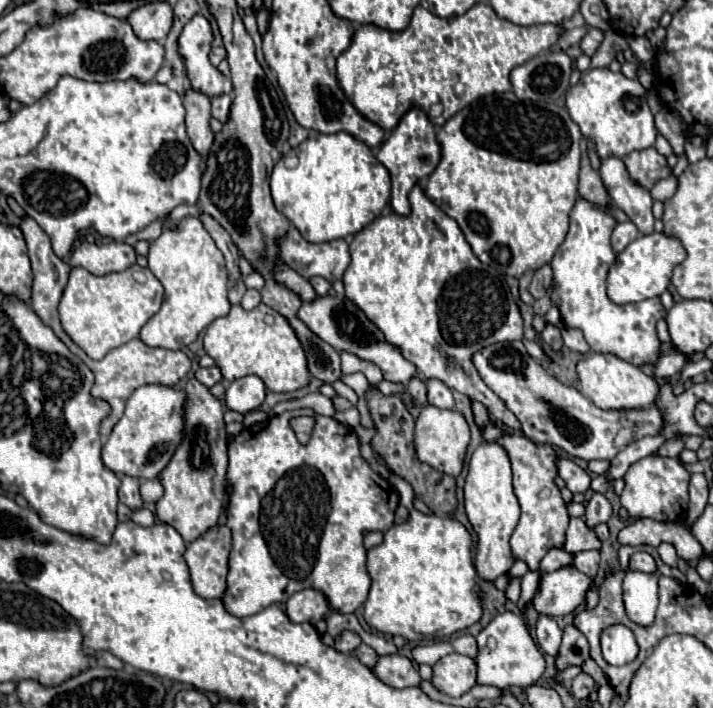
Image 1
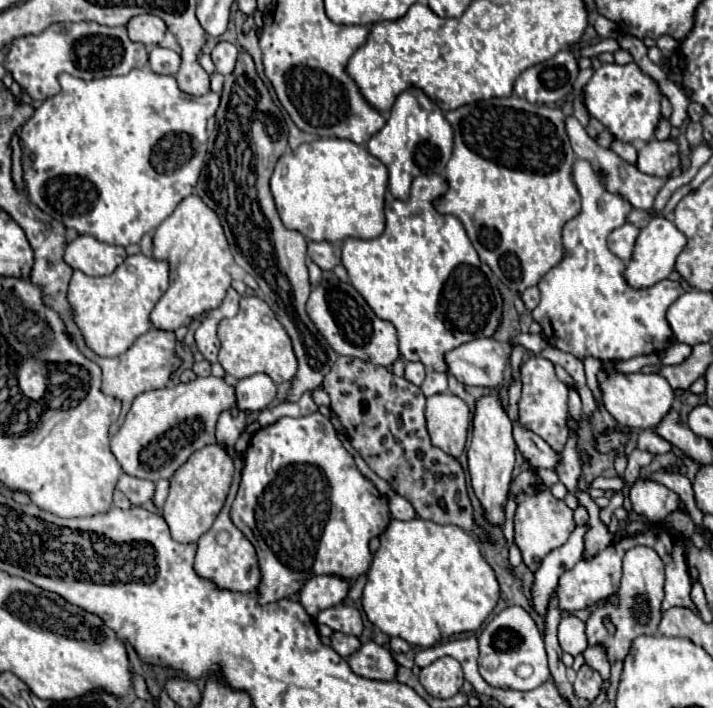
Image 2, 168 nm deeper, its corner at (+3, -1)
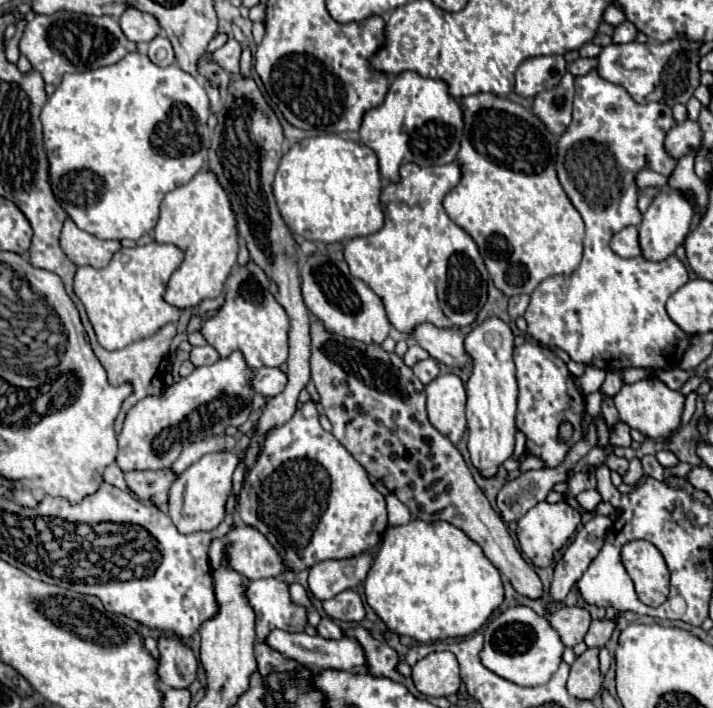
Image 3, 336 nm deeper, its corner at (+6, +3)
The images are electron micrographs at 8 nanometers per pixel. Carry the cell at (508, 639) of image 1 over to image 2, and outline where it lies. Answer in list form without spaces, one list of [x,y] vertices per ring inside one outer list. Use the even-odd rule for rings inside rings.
[[[513,605],[513,607],[503,609],[481,631],[481,635],[479,635],[479,673],[493,687],[519,689],[519,691],[535,689],[551,677],[543,637],[537,629],[533,617],[523,607]],[[519,665],[531,667],[531,675],[521,677],[517,673]]]

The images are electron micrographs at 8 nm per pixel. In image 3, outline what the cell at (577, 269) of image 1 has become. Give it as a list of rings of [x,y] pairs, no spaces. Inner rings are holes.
[[[590,71],[584,77],[576,77],[576,97],[572,123],[566,133],[558,139],[558,179],[570,197],[572,205],[578,209],[586,223],[584,235],[584,259],[580,267],[570,275],[552,275],[544,279],[532,293],[530,305],[524,313],[526,323],[530,325],[530,335],[534,341],[544,345],[556,345],[564,349],[572,361],[592,365],[606,371],[608,369],[626,369],[626,367],[650,367],[650,369],[670,369],[676,367],[690,347],[692,335],[684,333],[666,313],[664,305],[668,297],[688,283],[686,267],[672,255],[662,263],[640,259],[622,259],[610,249],[610,237],[626,225],[640,225],[642,213],[636,207],[636,173],[648,161],[662,175],[670,175],[676,167],[676,159],[668,157],[664,151],[664,135],[674,125],[672,109],[664,103],[638,105],[626,93],[624,87],[604,81],[596,71]]]

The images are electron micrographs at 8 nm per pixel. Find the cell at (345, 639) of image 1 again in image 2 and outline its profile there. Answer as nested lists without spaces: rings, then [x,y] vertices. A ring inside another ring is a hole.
[[[339,603],[335,607],[323,609],[317,617],[317,623],[325,623],[329,625],[333,631],[341,631],[347,635],[355,635],[359,637],[363,631],[363,621],[361,621],[361,613],[347,603]]]

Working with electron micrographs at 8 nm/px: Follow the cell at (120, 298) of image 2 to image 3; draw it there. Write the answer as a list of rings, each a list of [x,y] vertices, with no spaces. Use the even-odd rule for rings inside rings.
[[[148,243],[144,247],[120,249],[108,267],[78,267],[74,275],[74,293],[84,303],[98,343],[108,349],[124,349],[128,343],[154,335],[162,325],[178,321],[180,311],[168,305],[162,295],[174,269],[182,263],[182,251],[174,245]]]

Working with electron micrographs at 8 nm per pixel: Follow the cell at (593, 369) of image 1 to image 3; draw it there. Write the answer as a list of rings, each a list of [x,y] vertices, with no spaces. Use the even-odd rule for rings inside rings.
[[[650,377],[650,379],[622,385],[622,389],[614,395],[614,405],[618,409],[620,421],[626,423],[628,427],[638,429],[646,437],[666,439],[680,425],[680,415],[684,409],[684,395],[680,391],[668,389],[668,385],[662,383],[658,377]]]

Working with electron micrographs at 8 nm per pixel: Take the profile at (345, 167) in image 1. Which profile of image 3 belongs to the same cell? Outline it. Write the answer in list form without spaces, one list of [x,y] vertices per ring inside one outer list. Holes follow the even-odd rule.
[[[320,135],[294,143],[278,165],[272,189],[282,219],[286,221],[290,231],[308,241],[338,243],[342,239],[372,235],[384,225],[384,213],[380,207],[382,183],[376,153],[370,147],[344,139],[340,135]]]

